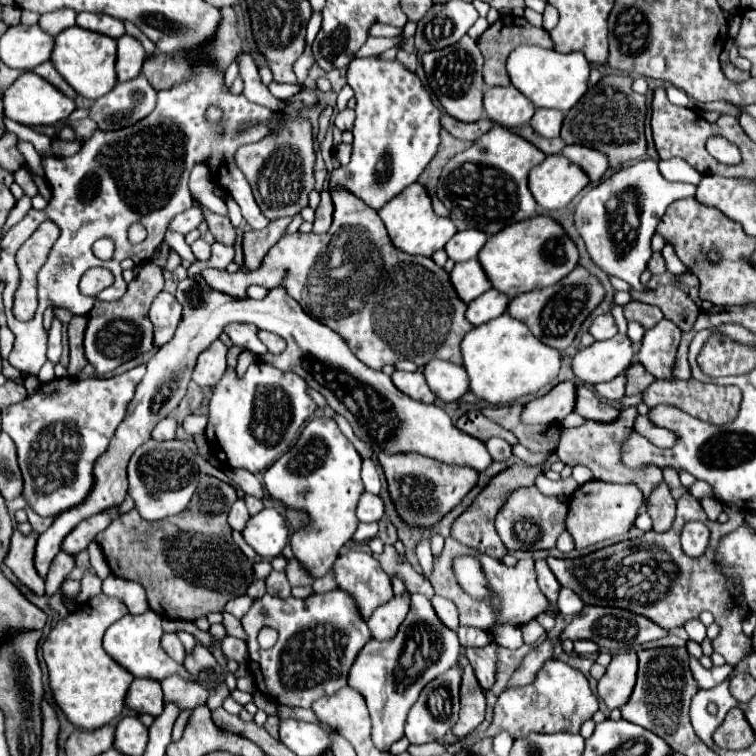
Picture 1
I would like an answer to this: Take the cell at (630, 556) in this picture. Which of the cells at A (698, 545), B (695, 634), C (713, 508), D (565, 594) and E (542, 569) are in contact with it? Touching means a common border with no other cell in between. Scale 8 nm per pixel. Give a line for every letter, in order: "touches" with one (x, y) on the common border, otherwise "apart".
A: touches (684, 549)
B: touches (691, 618)
C: touches (705, 513)
D: touches (575, 594)
E: touches (553, 572)

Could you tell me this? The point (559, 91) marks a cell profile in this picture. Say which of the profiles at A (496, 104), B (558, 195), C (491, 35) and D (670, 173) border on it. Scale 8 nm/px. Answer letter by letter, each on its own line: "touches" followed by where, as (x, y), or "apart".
A: touches (523, 95)
B: apart
C: touches (515, 48)
D: apart

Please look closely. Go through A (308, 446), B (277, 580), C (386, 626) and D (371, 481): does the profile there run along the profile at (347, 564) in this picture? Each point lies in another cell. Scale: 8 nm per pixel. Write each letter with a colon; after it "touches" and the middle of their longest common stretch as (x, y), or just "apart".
A: touches (335, 559)
B: apart
C: touches (379, 606)
D: apart

